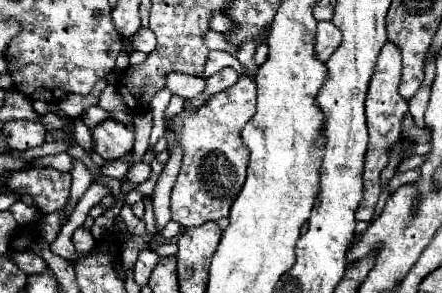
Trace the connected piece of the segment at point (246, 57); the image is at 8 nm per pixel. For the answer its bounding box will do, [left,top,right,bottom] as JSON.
[237,38,261,76]

